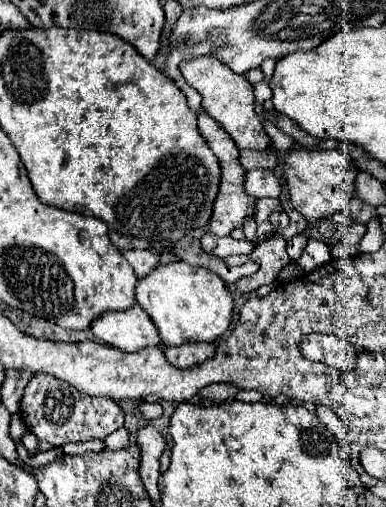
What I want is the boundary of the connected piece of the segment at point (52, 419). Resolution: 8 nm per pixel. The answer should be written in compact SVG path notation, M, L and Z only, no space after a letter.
M34 373L30 383L24 389L24 397L20 403L20 415L24 425L34 433L40 441L46 441L54 447L62 447L66 443L80 443L90 439L104 439L124 425L124 411L114 399L108 397L92 397L78 391L74 385L64 383L48 373Z

